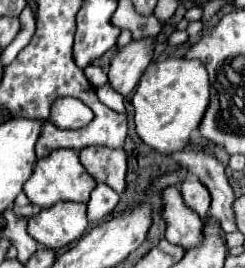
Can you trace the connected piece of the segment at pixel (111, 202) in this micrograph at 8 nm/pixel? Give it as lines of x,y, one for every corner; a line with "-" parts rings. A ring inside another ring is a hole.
97,182
97,186
95,186
93,192
91,192
89,206
87,206
89,222
105,220
109,214
113,214
117,202
119,202
119,194
113,192
107,184
99,184
99,182

